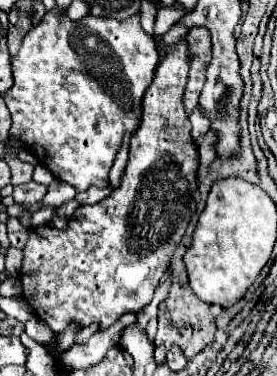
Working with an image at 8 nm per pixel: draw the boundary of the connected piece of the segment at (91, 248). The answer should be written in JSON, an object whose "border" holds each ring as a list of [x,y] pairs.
{"border":[[[183,36],[173,46],[165,46],[165,56],[159,62],[155,78],[143,96],[143,122],[131,138],[129,160],[121,186],[97,204],[79,206],[69,218],[67,230],[57,230],[49,224],[29,228],[19,280],[23,284],[25,300],[33,306],[35,314],[53,328],[53,332],[65,332],[69,324],[77,324],[77,328],[97,324],[99,330],[105,330],[123,314],[137,314],[151,302],[155,288],[169,270],[171,256],[181,244],[187,224],[195,214],[195,192],[199,188],[199,150],[191,136],[191,122],[183,108],[189,64],[187,36]]]}

